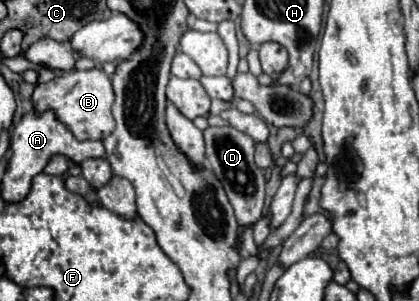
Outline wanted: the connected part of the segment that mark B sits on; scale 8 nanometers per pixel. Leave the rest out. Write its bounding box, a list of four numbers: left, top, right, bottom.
[32,67,114,141]

